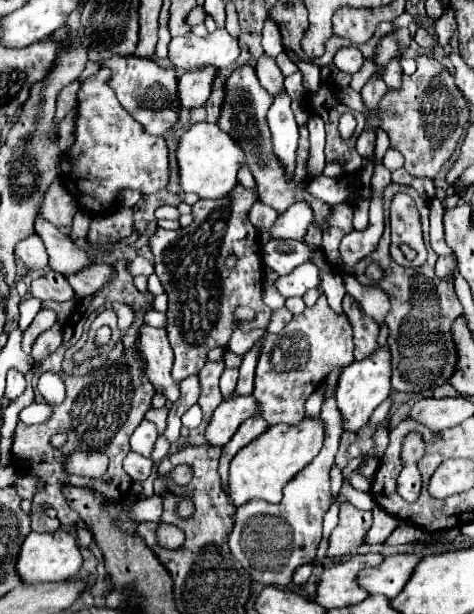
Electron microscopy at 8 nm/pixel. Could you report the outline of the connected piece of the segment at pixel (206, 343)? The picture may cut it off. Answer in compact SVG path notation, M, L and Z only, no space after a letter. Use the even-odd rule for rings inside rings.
M236 184L230 196L218 200L198 200L194 208L194 220L190 226L180 228L176 232L156 230L150 236L150 252L154 254L156 274L168 294L168 340L172 344L176 366L172 368L172 376L176 382L182 382L186 376L198 374L206 364L206 354L216 346L226 346L230 340L230 328L236 306L250 306L256 310L256 328L268 328L272 318L272 308L262 302L262 252L258 246L258 232L248 220L250 204L258 200L256 190L248 190L242 184ZM236 256L236 266L226 268L226 258Z

